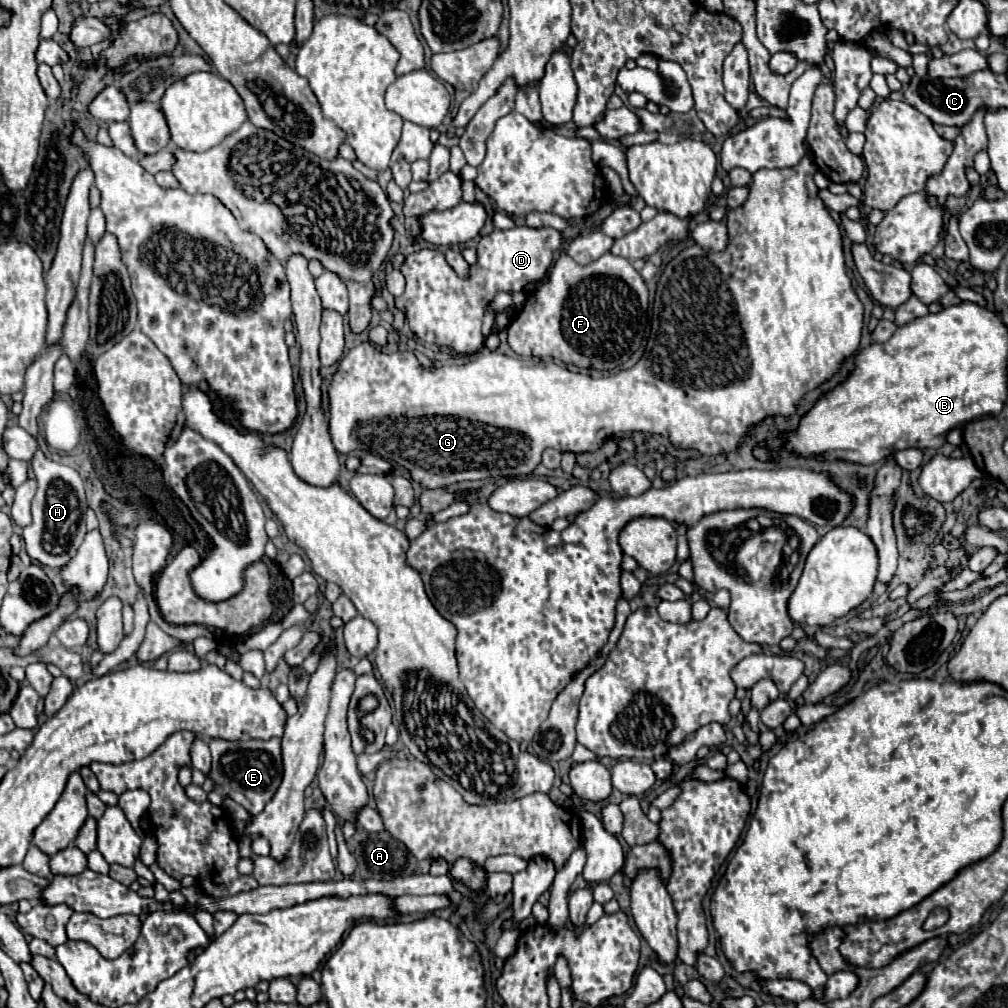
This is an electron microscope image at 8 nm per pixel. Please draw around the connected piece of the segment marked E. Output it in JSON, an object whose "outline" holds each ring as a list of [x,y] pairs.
{"outline":[[[212,740],[210,742],[212,752],[212,774],[210,778],[220,786],[220,790],[244,806],[252,816],[260,814],[264,806],[270,802],[274,792],[278,790],[278,784],[282,780],[282,758],[280,758],[280,740]]]}

